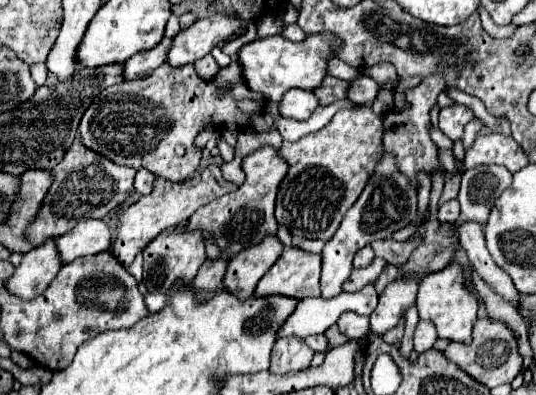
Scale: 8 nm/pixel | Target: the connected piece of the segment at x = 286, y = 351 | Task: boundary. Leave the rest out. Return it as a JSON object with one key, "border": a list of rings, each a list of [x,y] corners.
{"border":[[[279,338],[275,342],[273,354],[271,354],[271,372],[285,374],[293,370],[305,370],[311,366],[313,350],[305,344],[305,340],[299,338]]]}

